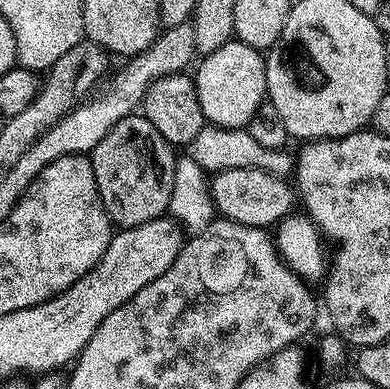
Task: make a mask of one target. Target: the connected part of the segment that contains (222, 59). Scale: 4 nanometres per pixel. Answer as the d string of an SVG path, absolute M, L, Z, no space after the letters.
M234 40L223 44L223 48L204 55L200 61L196 63L195 81L206 123L232 130L248 127L251 116L255 116L267 98L262 51Z

